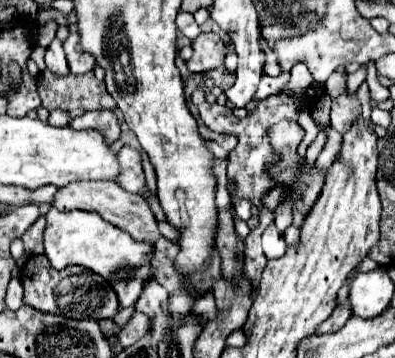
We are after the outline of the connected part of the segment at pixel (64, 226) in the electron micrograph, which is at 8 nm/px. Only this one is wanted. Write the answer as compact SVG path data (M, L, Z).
M49 209L47 229L45 229L45 255L55 269L65 269L67 265L81 265L111 283L117 293L119 307L133 307L143 291L143 283L153 277L151 271L151 243L139 243L131 239L119 227L107 223L99 213L93 211L57 211Z

